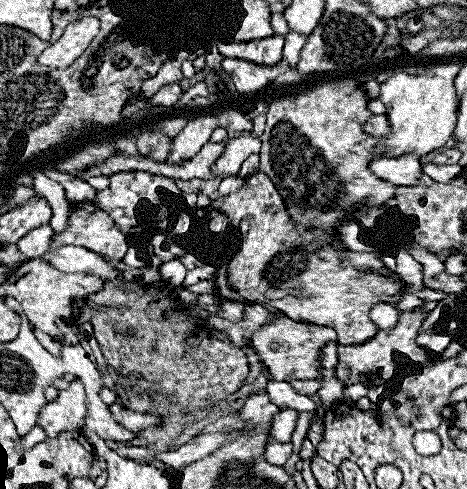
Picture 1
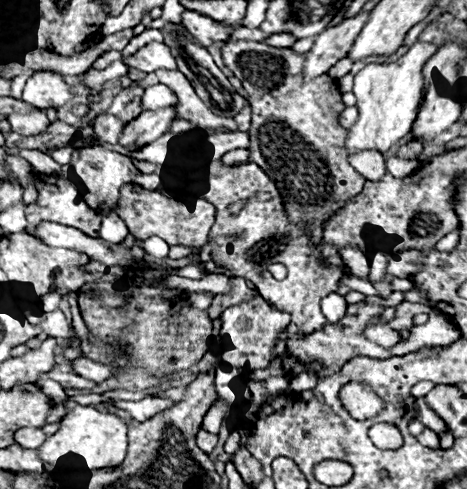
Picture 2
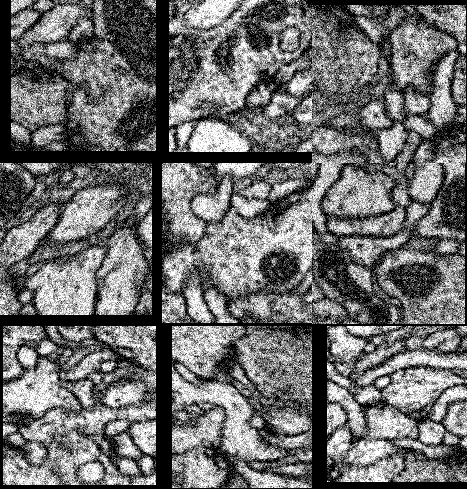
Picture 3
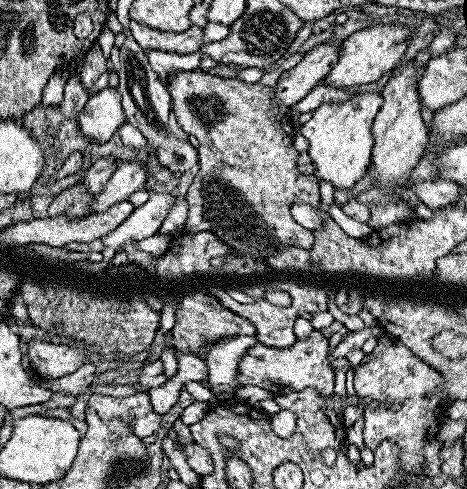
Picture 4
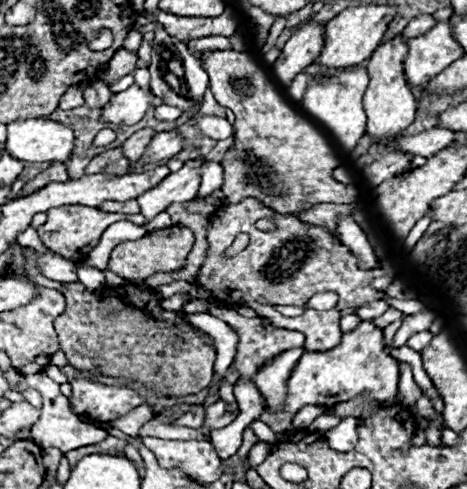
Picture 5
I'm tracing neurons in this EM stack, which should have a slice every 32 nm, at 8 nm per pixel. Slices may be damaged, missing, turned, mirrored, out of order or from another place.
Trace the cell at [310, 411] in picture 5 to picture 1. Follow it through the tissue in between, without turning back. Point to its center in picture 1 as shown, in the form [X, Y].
[353, 393]

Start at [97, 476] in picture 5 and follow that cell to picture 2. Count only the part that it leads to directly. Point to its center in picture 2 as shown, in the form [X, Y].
[88, 439]

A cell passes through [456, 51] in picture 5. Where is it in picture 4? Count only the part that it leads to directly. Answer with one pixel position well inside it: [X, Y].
[443, 80]

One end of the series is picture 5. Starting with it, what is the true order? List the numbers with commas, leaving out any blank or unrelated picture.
5, 4, 3, 1, 2

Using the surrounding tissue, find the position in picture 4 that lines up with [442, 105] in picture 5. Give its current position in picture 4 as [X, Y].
[450, 145]

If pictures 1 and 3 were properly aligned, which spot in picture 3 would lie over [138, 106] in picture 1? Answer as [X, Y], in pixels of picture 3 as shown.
[264, 93]

